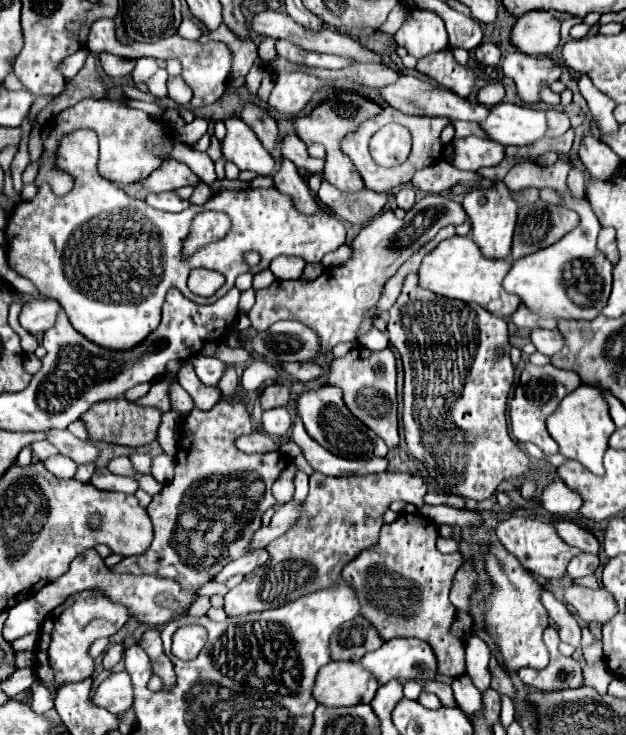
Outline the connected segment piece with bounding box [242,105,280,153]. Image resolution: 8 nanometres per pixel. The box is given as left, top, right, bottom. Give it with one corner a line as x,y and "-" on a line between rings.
246,105
242,115
244,115
242,121
258,135
262,145
272,153
280,143
280,131
278,131
276,119
270,117
268,113
264,113
262,109
254,107
254,105

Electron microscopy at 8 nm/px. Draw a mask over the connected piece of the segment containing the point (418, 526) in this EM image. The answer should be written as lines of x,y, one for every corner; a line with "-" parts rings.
404,513
394,523
382,525
380,541
364,549
356,559
352,559
352,563
344,567
342,579
346,583
352,583
352,587
356,587
356,595
362,603
360,615
366,617
380,631
380,637
384,641
392,637
416,637
430,643
430,647
436,651
436,657
440,661
440,675
456,679
466,673
466,657
464,657
466,643
454,637
450,631
456,619
456,607
450,603
448,593
450,593
452,577
456,569
464,563
464,559
458,553
450,553
450,555
440,553
436,549
436,539
438,539
438,527
432,519
420,513

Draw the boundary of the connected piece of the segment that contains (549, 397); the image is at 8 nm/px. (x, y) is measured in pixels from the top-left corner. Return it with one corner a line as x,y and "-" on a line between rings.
526,363
526,367
520,373
520,383
516,385
514,397
510,401
512,435
522,443
532,441
534,445
538,445
542,449
544,455
556,455
558,453
558,445
550,437
550,433
546,431
544,421
568,393
572,393
576,387
580,387
580,383
582,381
574,371
564,371
564,369
558,369
558,367
550,365
550,363
542,365
542,367

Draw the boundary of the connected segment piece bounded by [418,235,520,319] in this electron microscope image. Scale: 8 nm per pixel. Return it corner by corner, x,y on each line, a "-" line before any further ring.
454,235
452,239
442,241
430,255
426,255
418,277
424,289
434,291
436,295
460,299
460,301
474,301
488,309
496,317
510,317
514,315
516,307
520,305
520,297
514,293
504,291
502,279
512,267
512,259
488,259
482,255
480,247
470,237

